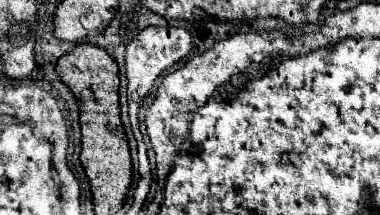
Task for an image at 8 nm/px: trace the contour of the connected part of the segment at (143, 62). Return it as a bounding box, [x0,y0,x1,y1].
[125,26,193,98]

